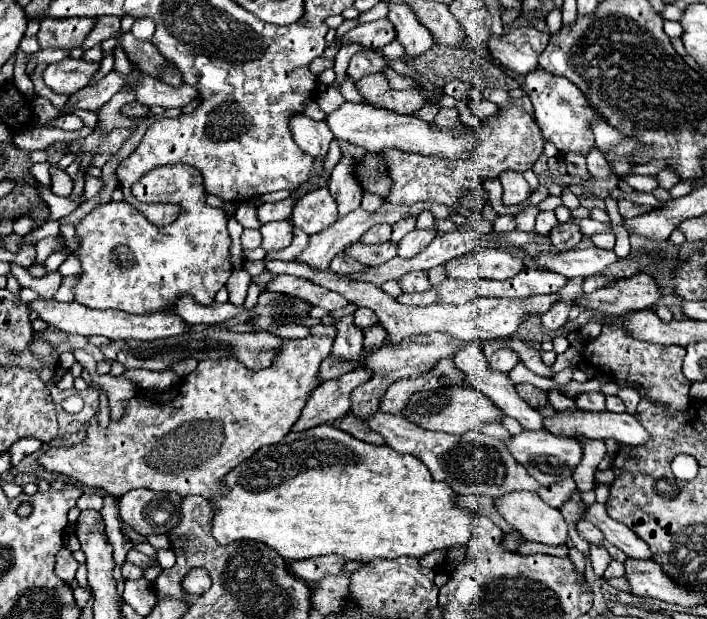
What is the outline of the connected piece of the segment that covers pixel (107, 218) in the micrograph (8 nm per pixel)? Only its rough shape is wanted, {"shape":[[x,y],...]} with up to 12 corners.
{"shape":[[203,180],[179,218],[127,202],[77,224],[75,302],[165,312],[213,304],[233,264]]}

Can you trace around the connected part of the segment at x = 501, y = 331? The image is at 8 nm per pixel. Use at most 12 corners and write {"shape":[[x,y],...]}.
{"shape":[[265,262],[307,278],[379,316],[387,342],[447,332],[507,338],[559,294],[479,298],[461,306],[405,306],[375,284],[299,262]]}

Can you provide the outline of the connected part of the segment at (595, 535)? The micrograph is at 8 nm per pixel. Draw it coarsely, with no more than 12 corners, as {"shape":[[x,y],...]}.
{"shape":[[589,520],[577,522],[577,532],[587,542],[601,544],[603,532]]}

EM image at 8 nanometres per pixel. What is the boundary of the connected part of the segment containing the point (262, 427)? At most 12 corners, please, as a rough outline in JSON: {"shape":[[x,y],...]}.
{"shape":[[335,326],[203,360],[39,464],[121,498],[223,492],[289,434]]}

